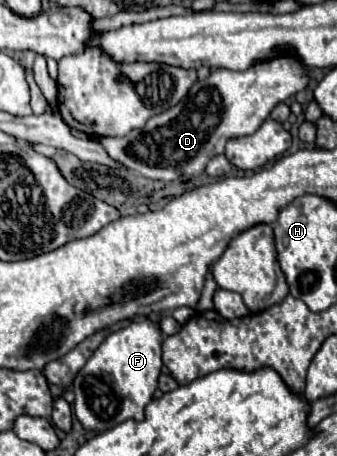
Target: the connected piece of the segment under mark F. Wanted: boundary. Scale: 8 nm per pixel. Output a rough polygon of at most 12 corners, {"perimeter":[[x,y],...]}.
{"perimeter":[[151,318],[103,338],[73,380],[75,414],[143,420],[165,336]]}

